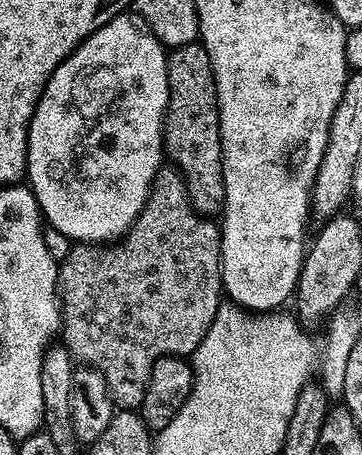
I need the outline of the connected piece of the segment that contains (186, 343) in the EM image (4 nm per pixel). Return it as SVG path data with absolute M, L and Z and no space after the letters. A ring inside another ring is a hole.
M162 166L155 174L153 188L145 203L145 209L139 218L130 226L120 242L106 242L104 244L78 244L70 247L67 258L59 262L59 291L61 293L61 322L63 325L63 343L69 349L74 361L82 365L98 368L103 374L109 393L122 409L140 409L143 394L147 394L147 382L151 378L151 370L155 362L164 356L188 357L203 342L207 330L213 327L215 314L223 303L223 289L221 287L221 230L216 219L210 218L197 211L193 201L189 198L189 191L185 188L185 177L173 166Z

